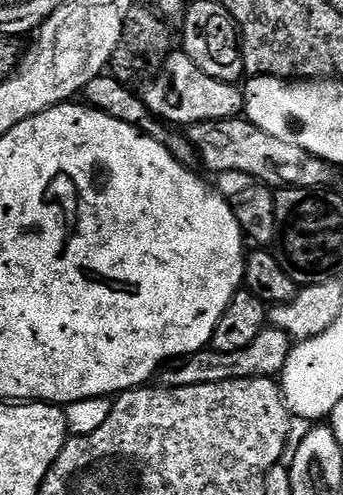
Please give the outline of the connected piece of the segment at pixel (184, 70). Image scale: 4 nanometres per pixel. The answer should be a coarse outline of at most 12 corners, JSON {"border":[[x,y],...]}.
{"border":[[172,51],[145,86],[163,123],[189,127],[237,117],[237,84],[204,75]]}

